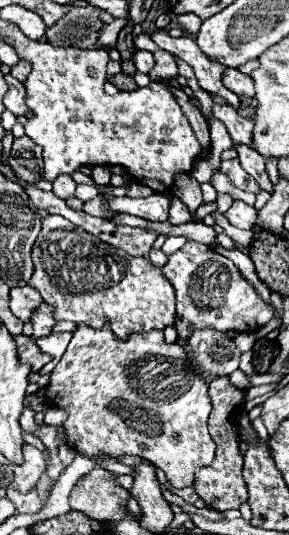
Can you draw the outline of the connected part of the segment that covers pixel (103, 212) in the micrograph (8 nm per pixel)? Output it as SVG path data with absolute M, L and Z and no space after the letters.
M95 198L93 202L83 204L83 212L89 216L97 216L97 218L105 218L111 220L117 212L113 212L111 208L107 208L107 198Z

